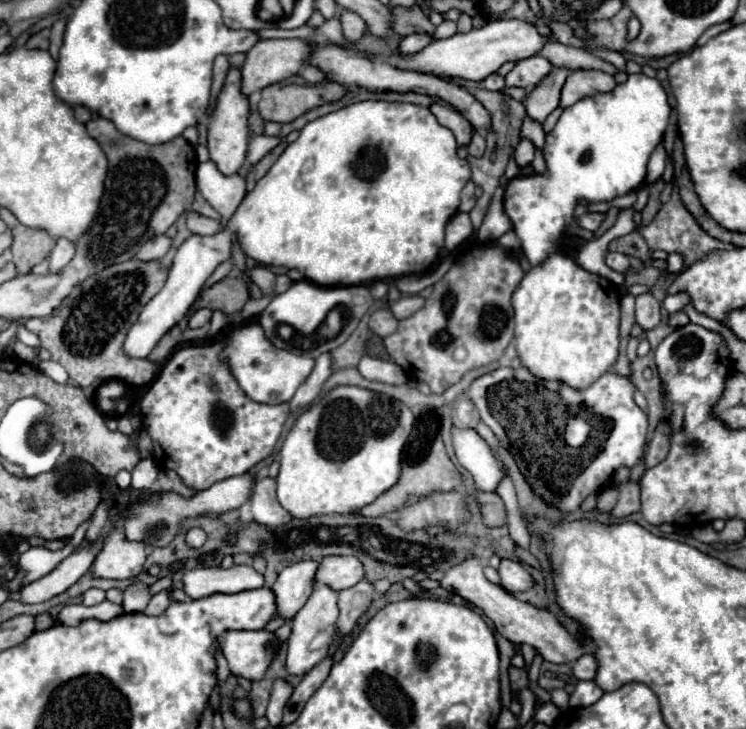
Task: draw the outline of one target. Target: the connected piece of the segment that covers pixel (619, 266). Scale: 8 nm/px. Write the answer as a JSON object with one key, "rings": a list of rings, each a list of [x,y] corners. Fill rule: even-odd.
{"rings":[[[609,251],[609,255],[605,257],[605,261],[607,261],[607,265],[609,265],[613,271],[617,271],[617,273],[629,273],[629,271],[631,271],[631,261],[629,261],[627,255]]]}

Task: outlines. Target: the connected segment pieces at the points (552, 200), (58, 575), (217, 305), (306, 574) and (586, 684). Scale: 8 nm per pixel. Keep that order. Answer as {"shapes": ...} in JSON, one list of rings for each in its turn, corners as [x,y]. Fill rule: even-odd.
{"shapes":[[[[643,73],[629,75],[625,83],[619,83],[609,93],[593,93],[589,97],[579,99],[575,105],[563,109],[557,125],[553,127],[551,133],[547,133],[547,141],[543,147],[543,155],[547,163],[545,173],[513,177],[503,197],[505,213],[513,223],[513,231],[519,237],[521,249],[529,259],[531,267],[541,265],[551,253],[565,253],[569,257],[575,255],[575,249],[569,244],[571,238],[567,236],[567,228],[578,226],[574,211],[583,197],[587,201],[609,201],[613,197],[625,195],[641,187],[641,183],[645,181],[649,155],[663,139],[669,113],[671,107],[665,89],[657,79],[647,77]],[[555,241],[560,242],[561,247],[553,244]]],[[[91,543],[89,549],[71,553],[67,559],[63,559],[59,563],[59,567],[55,571],[51,571],[43,579],[33,581],[27,587],[23,587],[21,601],[41,603],[41,601],[47,601],[47,599],[67,591],[75,581],[79,581],[79,577],[83,577],[91,569],[91,561],[99,553],[99,549],[101,549],[101,545]]],[[[225,277],[219,283],[207,287],[201,291],[199,299],[195,301],[193,309],[207,307],[211,311],[223,311],[227,315],[239,311],[245,301],[249,299],[249,287],[247,281],[241,281],[237,277]]],[[[299,561],[279,573],[273,591],[277,595],[277,609],[281,617],[291,619],[305,605],[315,589],[317,567],[317,561]]],[[[579,681],[577,687],[575,687],[575,693],[571,695],[569,705],[571,705],[571,707],[589,707],[589,705],[593,705],[601,695],[603,695],[603,691],[601,691],[593,681]]]]}

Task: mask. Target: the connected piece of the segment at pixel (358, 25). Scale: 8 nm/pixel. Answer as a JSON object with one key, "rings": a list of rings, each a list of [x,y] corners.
{"rings":[[[343,11],[341,13],[341,25],[343,25],[343,37],[349,43],[361,41],[361,37],[367,33],[367,25],[365,25],[365,21],[357,13]]]}

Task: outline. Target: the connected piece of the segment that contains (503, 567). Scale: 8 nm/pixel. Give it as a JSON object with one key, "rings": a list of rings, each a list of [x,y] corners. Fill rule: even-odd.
{"rings":[[[501,559],[499,565],[499,585],[507,591],[507,593],[517,593],[517,591],[527,591],[533,585],[531,575],[527,573],[527,569],[523,567],[523,563],[519,561],[511,561],[511,559]]]}

